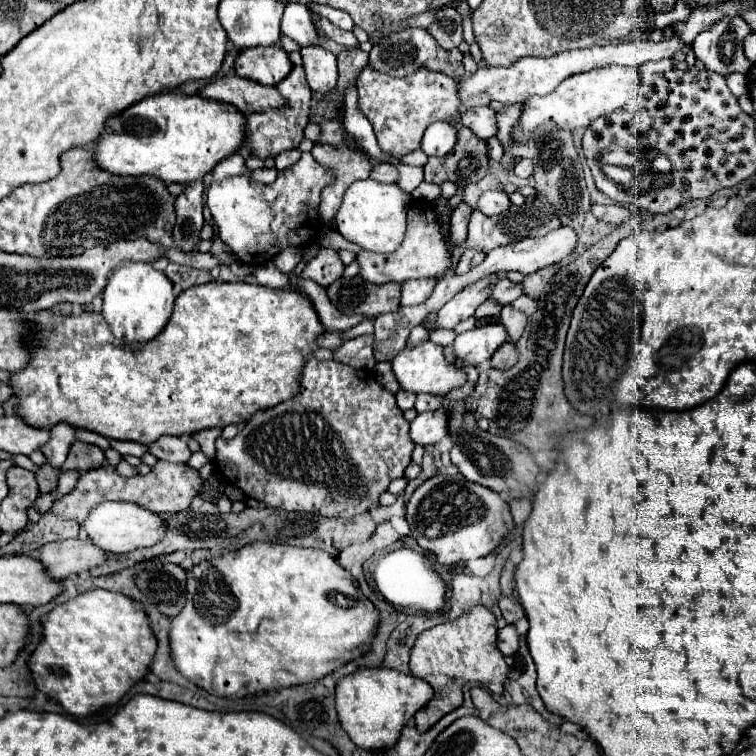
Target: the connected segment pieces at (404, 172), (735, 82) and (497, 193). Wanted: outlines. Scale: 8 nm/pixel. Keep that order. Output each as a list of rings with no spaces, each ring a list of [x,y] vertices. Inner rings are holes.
[[[397,164],[397,170],[399,170],[399,180],[397,180],[397,186],[411,194],[421,182],[423,182],[423,168],[419,166],[407,166],[407,164]]]
[[[727,74],[727,86],[735,96],[741,96],[747,92],[747,84],[745,84],[743,74]]]
[[[489,190],[479,198],[475,210],[483,212],[485,216],[497,216],[497,214],[505,212],[509,206],[511,206],[509,196],[503,190]]]

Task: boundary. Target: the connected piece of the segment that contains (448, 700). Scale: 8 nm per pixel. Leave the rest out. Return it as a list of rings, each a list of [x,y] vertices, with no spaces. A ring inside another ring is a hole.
[[[473,606],[473,610],[461,614],[461,618],[443,622],[421,632],[411,648],[411,674],[429,680],[435,696],[415,714],[415,726],[419,732],[427,732],[437,720],[461,706],[461,688],[465,682],[479,682],[495,694],[503,694],[503,680],[509,666],[505,656],[497,650],[497,618],[485,606]]]

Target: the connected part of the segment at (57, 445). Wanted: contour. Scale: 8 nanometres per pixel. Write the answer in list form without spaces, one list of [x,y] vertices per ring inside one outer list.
[[[61,422],[61,424],[53,426],[49,432],[51,432],[51,438],[45,446],[41,446],[41,452],[45,454],[47,462],[53,468],[61,468],[67,458],[67,450],[69,450],[71,442],[75,440],[75,428]]]

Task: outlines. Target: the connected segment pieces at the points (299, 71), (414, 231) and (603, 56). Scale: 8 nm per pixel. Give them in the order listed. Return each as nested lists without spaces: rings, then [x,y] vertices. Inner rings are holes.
[[[293,66],[291,74],[283,78],[277,84],[285,106],[279,110],[265,110],[265,112],[255,112],[245,116],[245,138],[241,142],[241,148],[247,150],[251,156],[257,156],[261,160],[275,158],[283,150],[293,150],[299,146],[303,140],[303,128],[307,126],[309,120],[309,102],[311,102],[311,90],[305,80],[303,66]]]
[[[417,202],[407,212],[407,234],[401,246],[391,254],[375,254],[361,250],[357,254],[359,276],[371,284],[387,284],[387,282],[407,282],[413,278],[439,278],[451,266],[451,250],[449,242],[443,242],[439,218],[433,210],[423,208],[423,202]]]
[[[669,38],[669,40],[661,42],[661,44],[647,42],[647,44],[653,46],[651,48],[653,52],[647,48],[647,54],[645,54],[641,42],[639,42],[637,48],[633,48],[631,44],[635,44],[635,42],[593,46],[593,48],[585,48],[585,50],[569,50],[569,52],[561,52],[561,54],[551,56],[551,58],[521,58],[521,60],[515,62],[515,66],[503,66],[503,68],[483,66],[473,76],[461,80],[463,108],[461,108],[459,116],[455,120],[451,120],[451,122],[457,124],[465,110],[475,108],[475,106],[487,106],[491,100],[499,100],[501,104],[515,104],[515,102],[523,104],[527,98],[531,98],[535,94],[545,96],[545,94],[553,92],[565,78],[577,74],[577,72],[589,72],[589,70],[595,70],[595,68],[601,68],[601,66],[609,66],[609,64],[633,64],[633,66],[639,66],[645,60],[651,60],[651,58],[671,58],[683,46],[683,42],[677,40],[677,38]],[[625,50],[629,50],[631,54],[629,52],[625,54]]]

